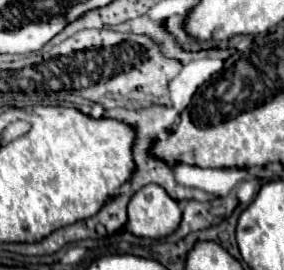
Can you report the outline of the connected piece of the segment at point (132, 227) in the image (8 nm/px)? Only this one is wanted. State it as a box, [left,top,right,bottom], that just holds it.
[127,185,181,239]

